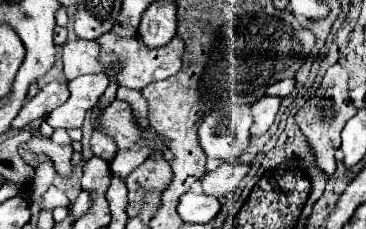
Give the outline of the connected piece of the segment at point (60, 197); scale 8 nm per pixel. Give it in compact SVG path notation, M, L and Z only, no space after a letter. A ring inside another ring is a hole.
M49 186L49 190L45 192L45 196L43 196L43 210L45 208L57 208L57 206L69 206L71 202L69 202L69 198L65 196L65 192L61 192L59 188L55 188L55 186Z

